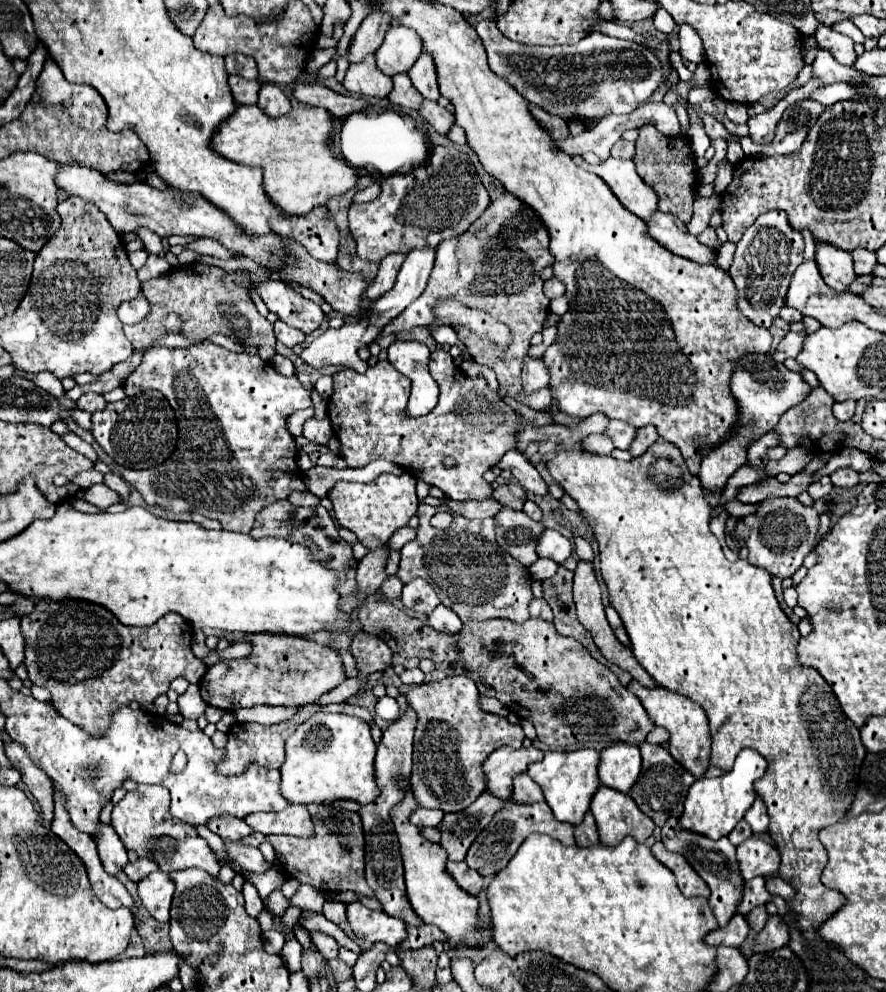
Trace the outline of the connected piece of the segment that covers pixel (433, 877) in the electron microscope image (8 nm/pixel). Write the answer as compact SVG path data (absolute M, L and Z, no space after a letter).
M399 782L399 786L405 792L405 796L397 806L393 806L391 820L393 820L395 832L397 832L399 850L401 850L401 858L403 858L403 866L405 866L405 884L407 884L409 902L425 924L439 926L447 934L447 942L453 948L457 948L459 952L465 952L461 946L461 940L465 938L467 932L473 932L477 926L477 908L479 908L477 898L473 894L461 890L461 886L455 884L455 880L447 874L447 870L445 870L447 852L439 844L429 842L421 834L421 830L409 822L409 816L415 812L417 802L415 802L413 792L409 790L407 782Z

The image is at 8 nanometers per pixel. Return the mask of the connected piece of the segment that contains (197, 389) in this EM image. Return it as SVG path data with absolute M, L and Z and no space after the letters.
M201 342L189 348L149 348L143 354L141 364L125 380L123 388L127 396L135 396L149 388L159 390L177 418L179 438L171 458L149 470L119 468L123 480L137 488L149 506L161 506L173 512L199 512L221 522L223 530L249 534L259 510L289 498L295 490L307 492L303 472L299 472L297 466L295 438L287 430L287 418L293 412L311 406L311 390L307 390L297 376L279 374L259 356L249 356L247 352L235 354L223 346Z

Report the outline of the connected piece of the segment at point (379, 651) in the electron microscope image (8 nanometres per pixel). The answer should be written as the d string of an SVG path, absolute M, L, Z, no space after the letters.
M363 630L355 632L353 642L351 642L351 654L357 662L357 680L361 682L361 690L363 692L367 688L367 676L373 672L383 672L391 666L391 648L387 644L383 644L383 640L365 634Z

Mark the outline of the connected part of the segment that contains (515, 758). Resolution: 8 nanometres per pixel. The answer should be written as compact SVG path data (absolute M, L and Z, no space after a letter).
M535 746L529 748L499 748L495 750L485 762L483 772L487 776L487 790L503 800L511 798L513 794L513 778L527 770L527 764L543 760L543 752Z

